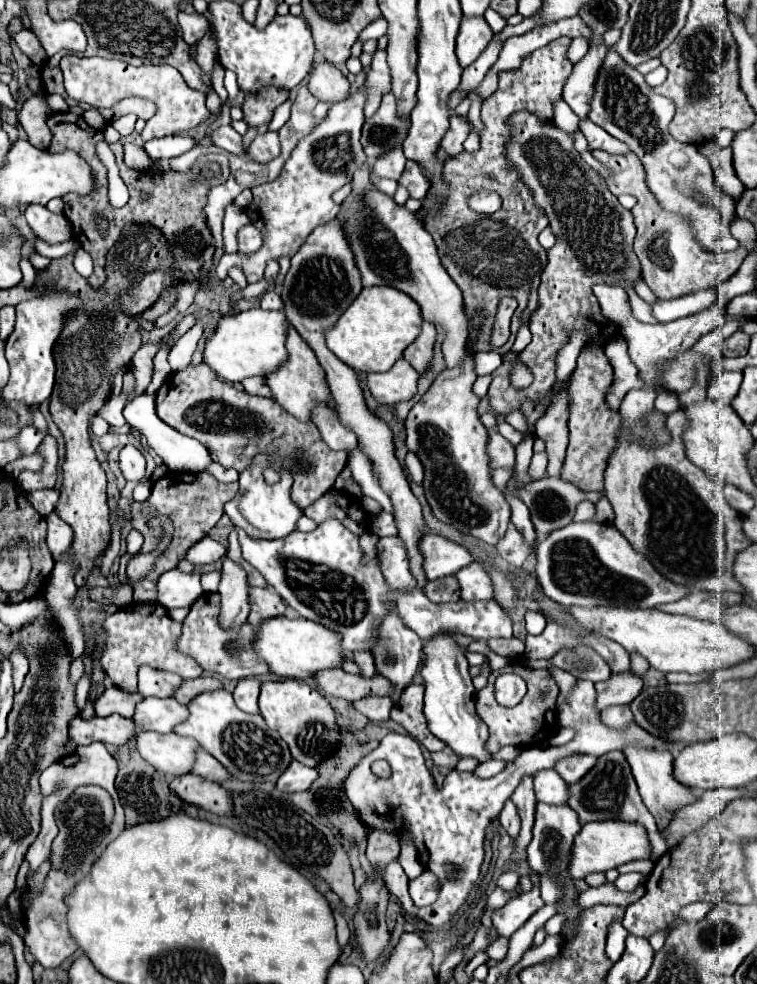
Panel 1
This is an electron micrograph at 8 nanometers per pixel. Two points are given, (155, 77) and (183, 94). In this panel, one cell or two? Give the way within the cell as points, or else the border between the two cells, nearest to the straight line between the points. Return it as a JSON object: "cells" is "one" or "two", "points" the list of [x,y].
{"cells":"one","points":[[169,91]]}

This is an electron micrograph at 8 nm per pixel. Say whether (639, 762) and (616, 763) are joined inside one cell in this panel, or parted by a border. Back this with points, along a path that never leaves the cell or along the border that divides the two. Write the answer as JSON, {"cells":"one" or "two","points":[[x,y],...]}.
{"cells":"two","points":[[622,751],[626,757],[626,762],[630,765],[643,803],[659,824]]}

